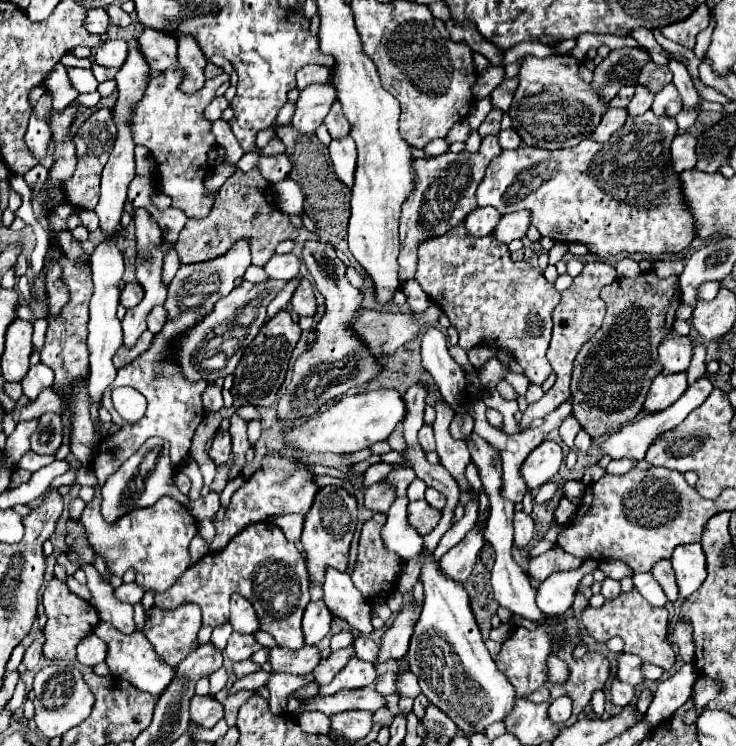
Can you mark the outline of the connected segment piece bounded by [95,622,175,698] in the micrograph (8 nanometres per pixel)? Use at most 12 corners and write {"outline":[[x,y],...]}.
{"outline":[[111,624],[95,628],[109,646],[111,676],[153,698],[175,668],[157,656],[139,630],[125,636]]}

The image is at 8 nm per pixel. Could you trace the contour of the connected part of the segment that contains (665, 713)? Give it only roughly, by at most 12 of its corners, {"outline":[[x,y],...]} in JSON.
{"outline":[[683,664],[661,680],[643,716],[659,726],[689,698],[697,672]]}

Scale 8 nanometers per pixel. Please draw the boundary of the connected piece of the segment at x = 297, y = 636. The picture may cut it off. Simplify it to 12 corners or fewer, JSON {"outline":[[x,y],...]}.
{"outline":[[269,522],[189,566],[161,608],[229,620],[229,592],[251,600],[277,646],[305,644],[309,574]]}

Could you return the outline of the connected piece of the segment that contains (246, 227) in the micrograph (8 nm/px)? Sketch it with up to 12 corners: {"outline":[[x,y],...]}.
{"outline":[[259,168],[233,174],[205,218],[189,218],[183,264],[227,254],[239,240],[263,266],[297,228]]}

